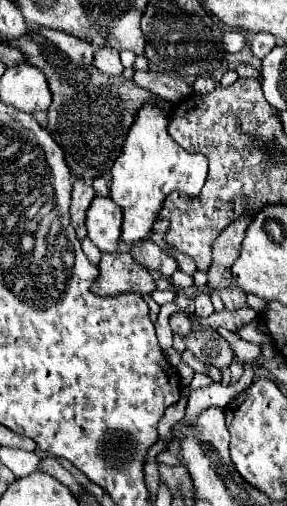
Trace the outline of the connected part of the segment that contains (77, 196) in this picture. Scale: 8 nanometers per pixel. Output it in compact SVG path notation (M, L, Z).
M76 179L74 183L74 191L72 191L72 207L70 207L70 215L72 215L72 225L78 233L78 239L82 241L86 237L86 225L84 225L84 219L86 219L86 211L94 199L96 191L92 185L88 185L86 181L80 181Z

